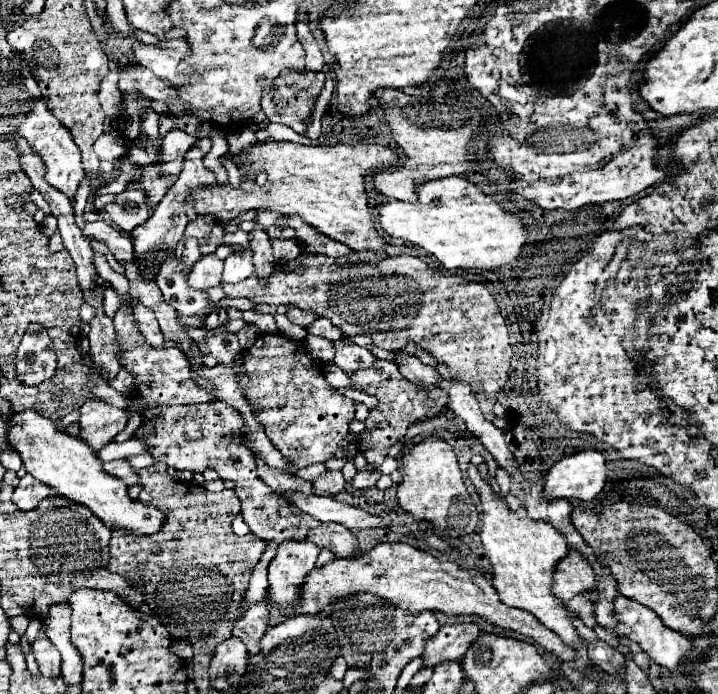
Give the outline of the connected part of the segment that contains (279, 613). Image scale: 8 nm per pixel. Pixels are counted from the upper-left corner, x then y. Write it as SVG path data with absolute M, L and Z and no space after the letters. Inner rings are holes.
M286 541L278 547L278 553L268 565L266 597L268 597L268 603L272 605L268 611L268 627L274 627L284 619L288 619L290 615L294 615L294 609L300 603L300 587L304 585L308 573L316 567L318 553L320 549L310 541Z

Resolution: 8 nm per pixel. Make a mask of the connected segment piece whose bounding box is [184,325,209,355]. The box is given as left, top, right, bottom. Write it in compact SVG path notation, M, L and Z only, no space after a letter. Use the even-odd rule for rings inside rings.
M184 325L184 329L186 331L186 334L193 340L197 341L199 343L199 348L201 352L205 355L209 355L209 351L206 348L206 345L204 343L204 332L200 328L192 328L188 325Z

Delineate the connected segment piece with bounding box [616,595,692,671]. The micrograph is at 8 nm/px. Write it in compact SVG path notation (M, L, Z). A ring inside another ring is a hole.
M616 595L616 621L618 621L618 627L616 627L616 633L620 637L626 637L634 643L640 645L640 649L652 659L656 661L660 667L666 667L670 671L674 669L680 669L682 663L684 663L684 653L690 649L690 639L678 631L672 631L668 629L662 619L648 607L624 597L624 595Z

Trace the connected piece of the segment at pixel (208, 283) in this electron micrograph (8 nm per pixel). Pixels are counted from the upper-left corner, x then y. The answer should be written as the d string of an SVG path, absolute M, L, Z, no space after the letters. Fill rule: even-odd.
M204 255L194 263L188 285L192 289L208 289L222 285L222 261L216 255Z

